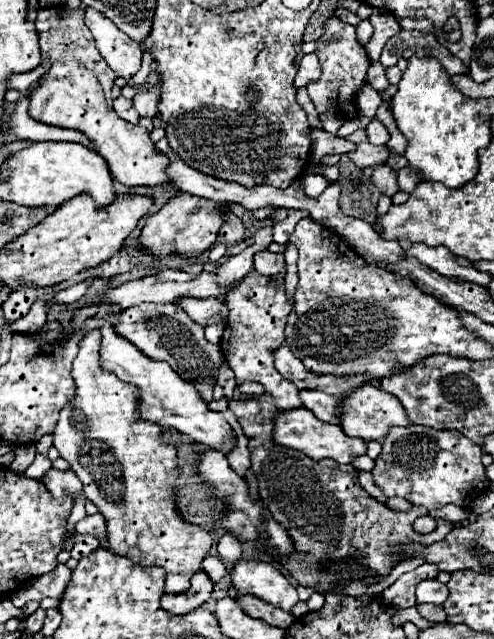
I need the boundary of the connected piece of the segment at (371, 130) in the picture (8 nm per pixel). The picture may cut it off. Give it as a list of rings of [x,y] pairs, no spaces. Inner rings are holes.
[[[374,117],[372,123],[366,127],[366,135],[368,135],[368,141],[370,141],[372,145],[386,145],[386,143],[388,143],[388,131],[384,129],[384,125],[382,125],[376,117]]]

